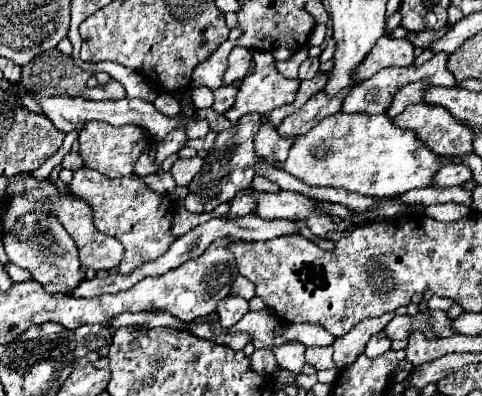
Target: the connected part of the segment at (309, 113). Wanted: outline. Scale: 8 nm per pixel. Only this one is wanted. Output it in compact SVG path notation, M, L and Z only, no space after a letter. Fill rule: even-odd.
M349 90L337 94L335 98L327 98L325 92L317 92L315 96L309 98L309 102L307 102L303 108L299 108L295 114L287 116L287 118L279 124L277 132L279 132L283 138L291 138L291 140L295 140L297 136L307 134L307 132L309 132L315 124L319 124L323 118L337 114L337 112L341 110L343 98L345 98L347 94L349 94Z

